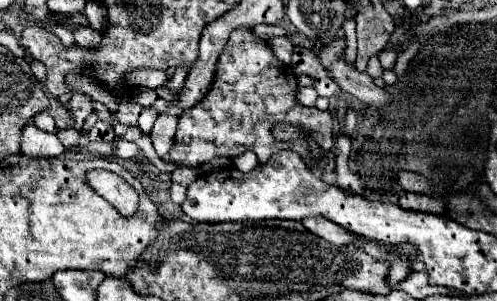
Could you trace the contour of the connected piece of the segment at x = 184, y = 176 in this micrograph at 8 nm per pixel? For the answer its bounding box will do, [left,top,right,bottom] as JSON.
[171,167,197,185]

